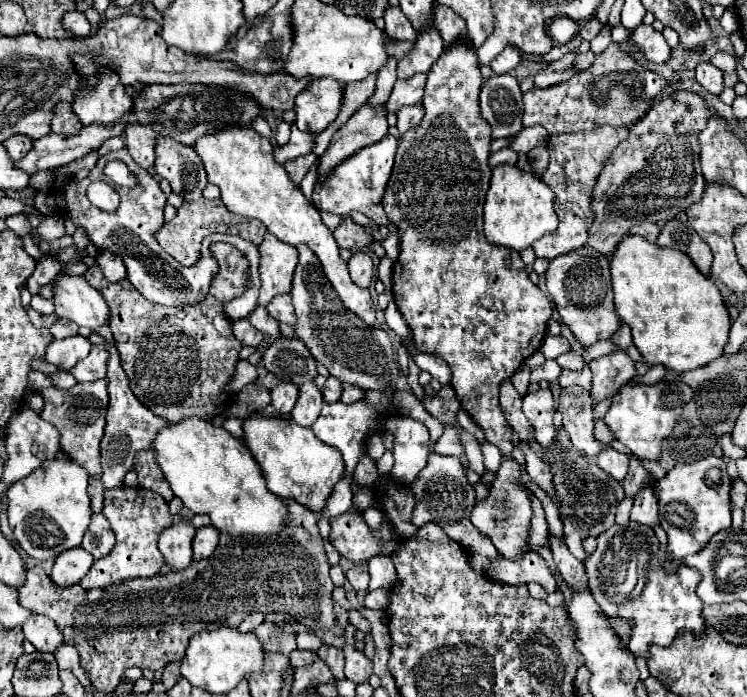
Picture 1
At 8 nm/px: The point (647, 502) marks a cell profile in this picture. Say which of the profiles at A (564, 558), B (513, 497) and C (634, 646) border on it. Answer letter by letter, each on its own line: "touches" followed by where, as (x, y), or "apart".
A: apart
B: apart
C: touches (642, 524)

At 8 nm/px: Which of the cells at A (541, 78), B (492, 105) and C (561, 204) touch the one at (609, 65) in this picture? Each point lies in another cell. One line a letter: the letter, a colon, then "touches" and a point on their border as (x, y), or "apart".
A: touches (556, 83)
B: touches (523, 111)
C: touches (590, 129)

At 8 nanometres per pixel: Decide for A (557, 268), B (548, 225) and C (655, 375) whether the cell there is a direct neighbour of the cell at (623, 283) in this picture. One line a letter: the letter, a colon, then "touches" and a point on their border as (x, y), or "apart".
A: touches (612, 292)
B: apart
C: touches (662, 366)

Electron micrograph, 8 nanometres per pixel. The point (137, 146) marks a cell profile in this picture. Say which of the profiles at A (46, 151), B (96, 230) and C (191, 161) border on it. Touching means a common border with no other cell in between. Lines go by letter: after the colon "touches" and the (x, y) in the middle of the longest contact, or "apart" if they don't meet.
A: touches (125, 127)
B: touches (133, 159)
C: touches (154, 151)

